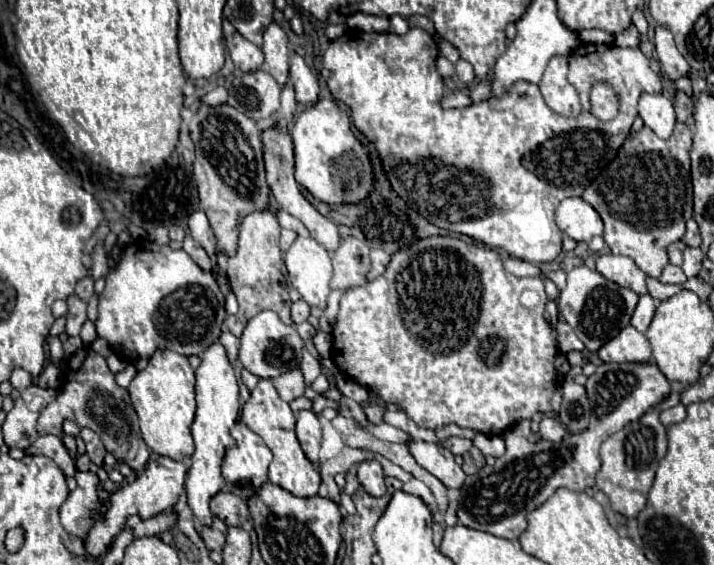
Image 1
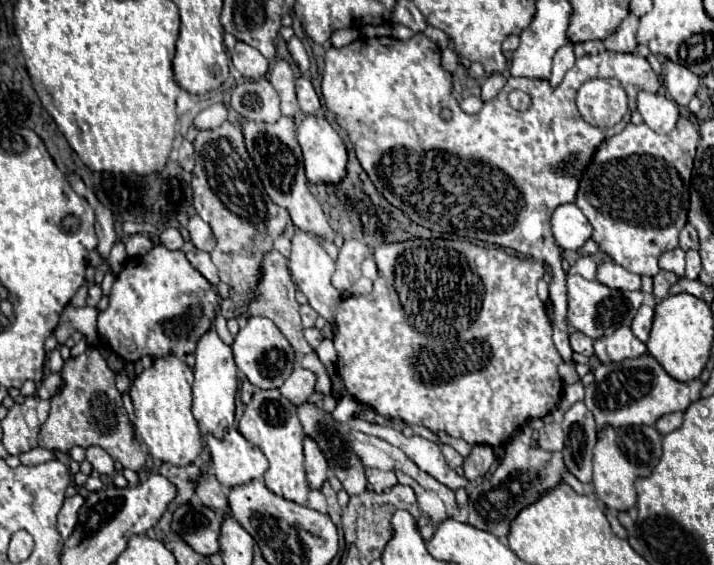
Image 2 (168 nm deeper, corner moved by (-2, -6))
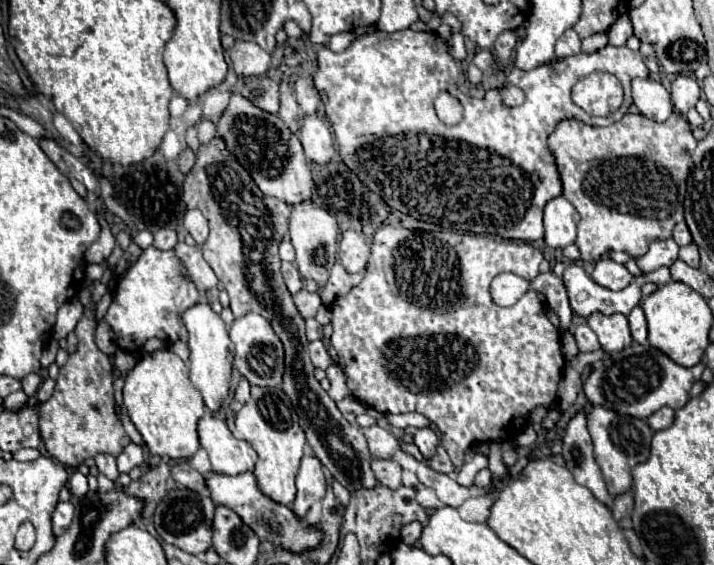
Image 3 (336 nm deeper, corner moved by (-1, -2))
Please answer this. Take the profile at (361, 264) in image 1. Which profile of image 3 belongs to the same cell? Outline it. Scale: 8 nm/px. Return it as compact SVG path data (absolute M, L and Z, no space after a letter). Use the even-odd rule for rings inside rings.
M356 232L342 234L342 240L338 244L338 260L342 262L346 272L350 274L360 272L366 266L368 254L370 254L370 246L360 234Z

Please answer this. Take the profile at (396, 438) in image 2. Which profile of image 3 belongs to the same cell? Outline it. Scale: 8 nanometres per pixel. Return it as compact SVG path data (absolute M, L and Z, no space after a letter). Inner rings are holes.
M420 428L420 430L416 430L416 434L414 434L414 444L418 446L420 454L422 454L426 460L432 460L434 452L436 452L436 446L438 446L438 438L436 438L436 434L434 434L430 428Z

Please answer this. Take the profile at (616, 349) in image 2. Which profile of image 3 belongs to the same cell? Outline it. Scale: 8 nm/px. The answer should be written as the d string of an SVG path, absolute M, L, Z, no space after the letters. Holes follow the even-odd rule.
M590 316L588 326L596 332L604 352L620 352L632 344L628 318L618 316Z

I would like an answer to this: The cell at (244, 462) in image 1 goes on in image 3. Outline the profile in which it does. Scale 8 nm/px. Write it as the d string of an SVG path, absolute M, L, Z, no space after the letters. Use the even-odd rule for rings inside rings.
M206 412L198 422L198 436L202 448L210 456L214 472L236 476L254 470L258 462L256 450L246 440L238 440L226 422L212 412Z

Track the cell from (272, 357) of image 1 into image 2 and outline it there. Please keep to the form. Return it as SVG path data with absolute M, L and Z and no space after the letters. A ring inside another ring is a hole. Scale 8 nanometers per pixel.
M265 316L247 318L245 326L241 326L239 334L235 336L235 342L233 342L231 348L233 348L233 354L235 354L237 368L247 376L247 380L253 386L257 386L261 390L281 388L283 380L287 380L289 374L293 372L295 352L293 352L291 344L287 342L287 338L279 332L275 322L265 318Z

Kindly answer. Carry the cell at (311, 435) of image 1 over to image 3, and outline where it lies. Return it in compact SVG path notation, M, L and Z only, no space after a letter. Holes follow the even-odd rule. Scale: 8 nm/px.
M304 454L302 458L302 464L300 464L300 472L296 476L296 488L298 488L298 494L296 494L296 500L292 504L292 510L304 518L308 508L322 500L324 492L326 492L326 478L324 478L324 472L322 472L322 462L314 456L314 454Z

